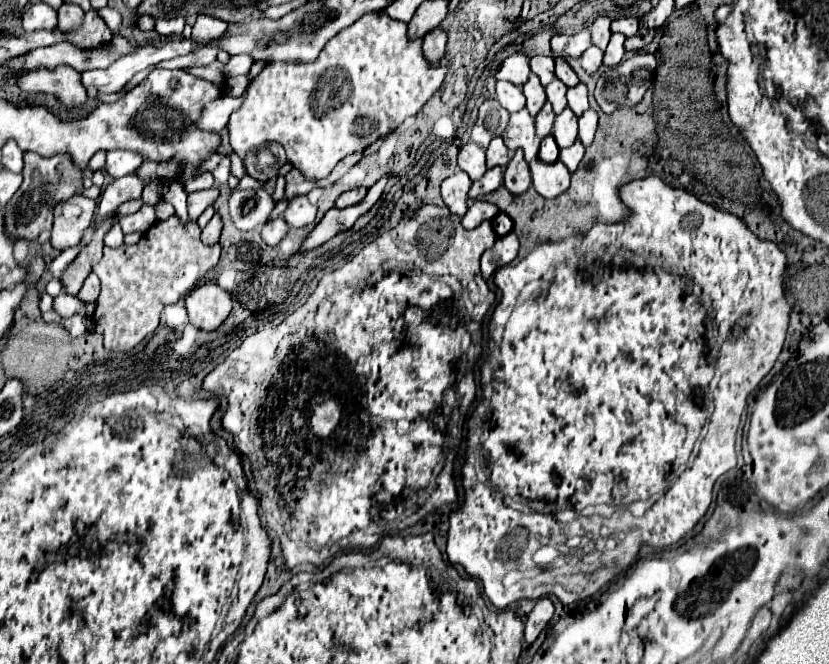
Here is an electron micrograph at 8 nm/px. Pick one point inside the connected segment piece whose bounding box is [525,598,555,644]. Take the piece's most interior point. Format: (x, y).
(536, 621)

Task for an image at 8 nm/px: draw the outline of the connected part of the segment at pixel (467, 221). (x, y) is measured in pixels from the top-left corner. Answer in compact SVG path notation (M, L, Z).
M475 200L475 202L469 206L467 214L463 216L463 228L465 228L465 230L473 230L473 228L477 228L481 222L495 218L497 214L499 214L499 212L497 212L497 206L489 204L489 202Z

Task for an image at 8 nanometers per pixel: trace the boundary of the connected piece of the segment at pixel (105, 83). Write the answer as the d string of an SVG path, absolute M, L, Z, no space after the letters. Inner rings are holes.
M193 38L187 40L169 40L155 46L143 46L137 48L131 54L121 56L117 62L113 62L105 70L87 70L81 74L81 82L89 94L89 98L101 96L101 94L115 94L119 92L135 72L145 70L147 66L157 66L161 60L171 60L175 56L183 56L189 52L195 52L201 46L209 46L211 42L197 44Z

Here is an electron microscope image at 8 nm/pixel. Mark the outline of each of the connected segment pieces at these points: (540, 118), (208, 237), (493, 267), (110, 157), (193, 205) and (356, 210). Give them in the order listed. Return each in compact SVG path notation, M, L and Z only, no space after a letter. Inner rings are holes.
M545 102L545 106L541 108L541 112L535 116L535 128L537 128L537 136L539 136L539 138L549 136L549 134L551 134L551 128L553 128L553 122L555 122L553 108L549 106L549 102Z
M215 214L211 220L209 220L209 224L203 228L203 232L201 232L201 240L205 242L205 244L209 244L209 246L213 246L213 244L217 244L219 242L219 234L221 234L221 218L219 218L219 214Z
M513 232L497 238L495 246L485 250L481 256L481 274L483 278L491 278L499 268L511 264L517 258L519 252L519 240Z
M111 150L111 152L107 152L105 170L113 178L121 178L121 176L137 172L137 168L141 164L143 164L143 158L137 152L131 152L131 150Z
M209 188L209 190L199 190L199 192L193 192L189 194L187 198L187 208L189 208L189 218L191 220L197 220L199 214L211 206L215 202L215 198L219 196L219 190L217 188Z
M383 176L379 182L375 182L375 184L369 188L367 196L365 196L361 202L357 202L357 204L345 208L345 210L331 208L331 210L323 216L323 220L315 226L315 230L307 236L307 240L305 240L303 246L301 246L301 252L313 250L313 248L321 246L323 242L327 242L329 238L333 238L335 234L339 234L339 232L343 232L343 230L349 230L349 228L355 224L355 220L357 220L359 216L363 216L365 212L369 212L371 206L379 200L379 196L381 196L381 192L383 192L383 188L385 188L385 184L387 184L387 178L389 178L389 176Z

